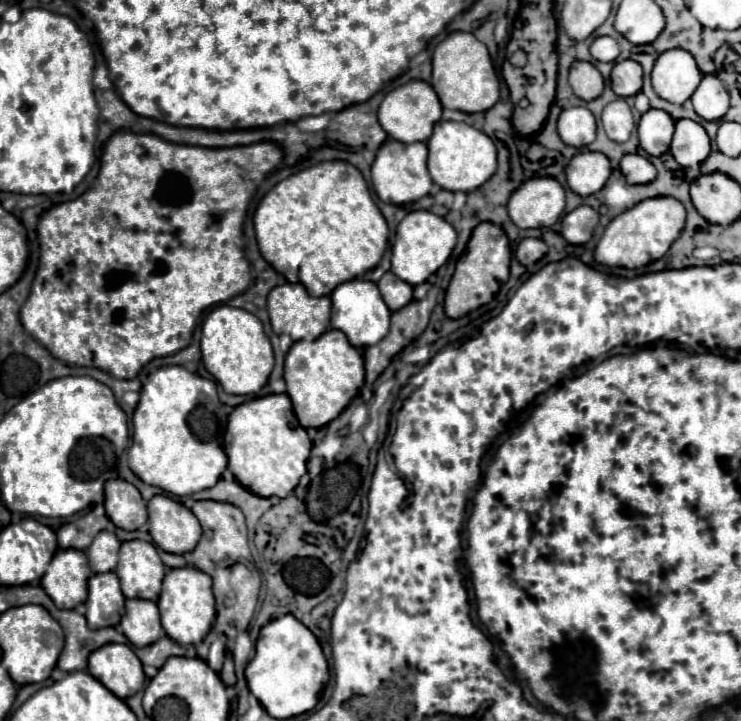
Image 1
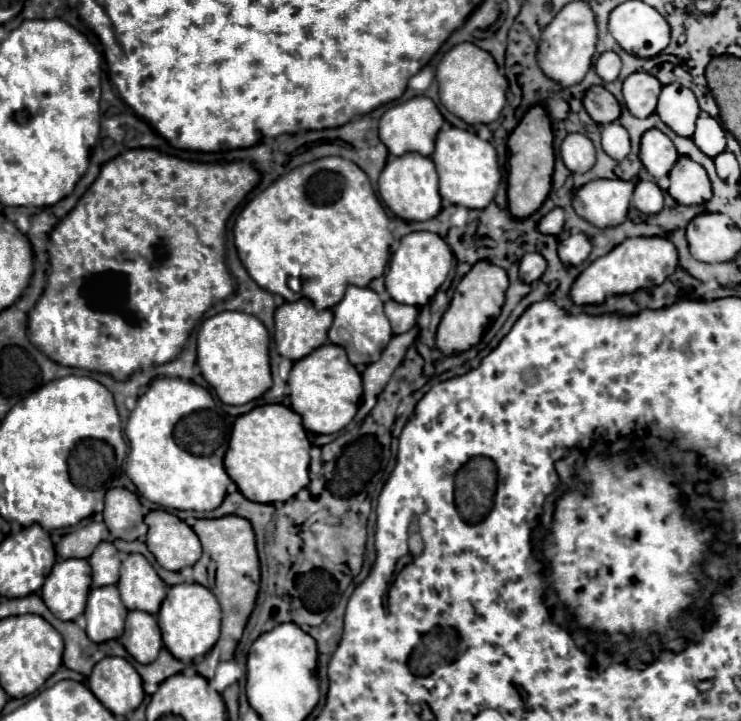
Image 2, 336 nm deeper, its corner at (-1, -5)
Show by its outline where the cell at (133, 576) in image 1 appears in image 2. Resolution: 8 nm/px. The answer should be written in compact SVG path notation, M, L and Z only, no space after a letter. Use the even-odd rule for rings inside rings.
M143 555L125 557L117 587L122 603L129 611L139 609L151 615L159 613L159 607L167 593L167 585Z

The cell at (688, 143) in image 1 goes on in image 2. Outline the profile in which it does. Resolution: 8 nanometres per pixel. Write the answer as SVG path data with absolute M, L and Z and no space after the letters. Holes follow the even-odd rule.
M679 157L675 167L669 173L671 187L667 189L669 195L679 203L679 205L701 205L707 199L711 199L711 181L705 173L705 169L695 163L689 157Z

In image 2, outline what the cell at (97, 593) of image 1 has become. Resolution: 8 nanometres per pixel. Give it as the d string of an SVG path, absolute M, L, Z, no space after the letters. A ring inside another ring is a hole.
M111 585L91 589L84 617L87 617L87 637L93 643L103 643L121 637L127 609L121 603L117 587Z

